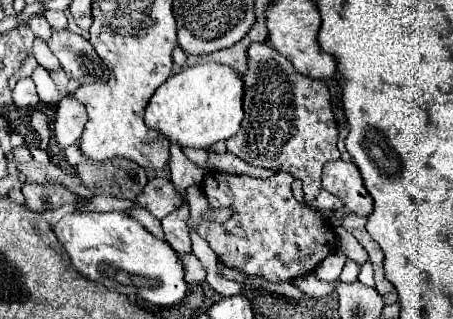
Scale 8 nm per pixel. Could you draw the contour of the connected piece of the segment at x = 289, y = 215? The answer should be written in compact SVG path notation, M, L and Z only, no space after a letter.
M208 172L202 190L212 208L232 206L234 216L224 222L202 222L196 230L216 252L218 262L244 274L286 282L310 274L330 252L336 252L336 234L318 210L302 206L292 196L292 174L276 172L272 178Z

